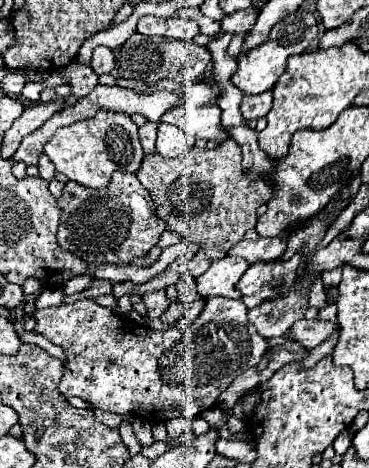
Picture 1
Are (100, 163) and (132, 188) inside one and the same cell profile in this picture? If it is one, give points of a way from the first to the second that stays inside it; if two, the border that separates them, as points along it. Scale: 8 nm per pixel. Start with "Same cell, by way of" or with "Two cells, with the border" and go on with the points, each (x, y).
Two cells, with the border (69, 181), (77, 182), (77, 184), (87, 188), (99, 189), (109, 185), (112, 175), (116, 171), (136, 173)

